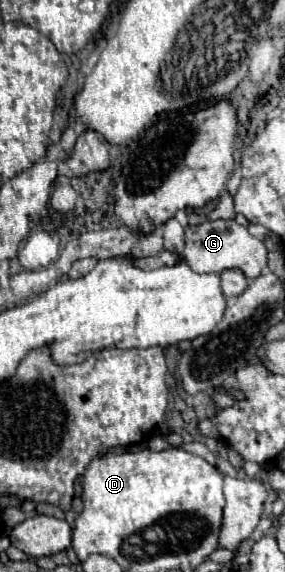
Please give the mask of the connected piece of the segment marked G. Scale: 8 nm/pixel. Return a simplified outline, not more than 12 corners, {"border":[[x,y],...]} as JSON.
{"border":[[235,221],[185,225],[181,255],[161,251],[141,269],[185,261],[197,273],[261,275],[267,249]]}

